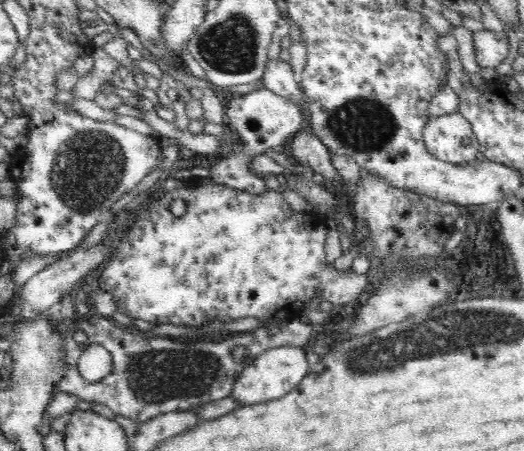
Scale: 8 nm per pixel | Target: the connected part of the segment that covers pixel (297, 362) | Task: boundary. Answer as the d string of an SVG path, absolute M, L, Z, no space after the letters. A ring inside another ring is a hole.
M272 347L256 356L252 364L236 378L235 390L232 390L231 395L242 405L273 401L291 392L307 376L309 369L310 364L304 347Z

